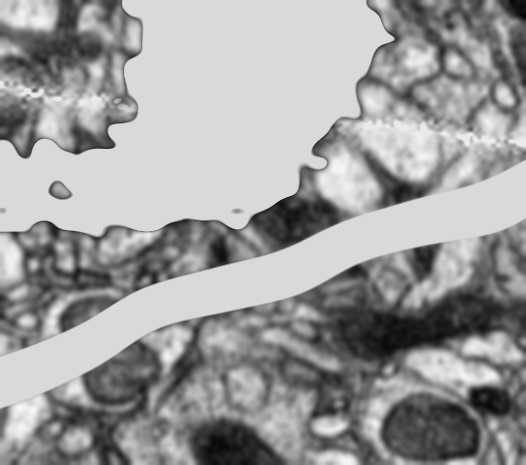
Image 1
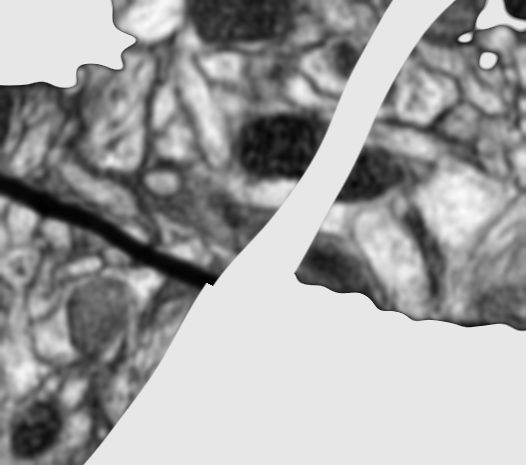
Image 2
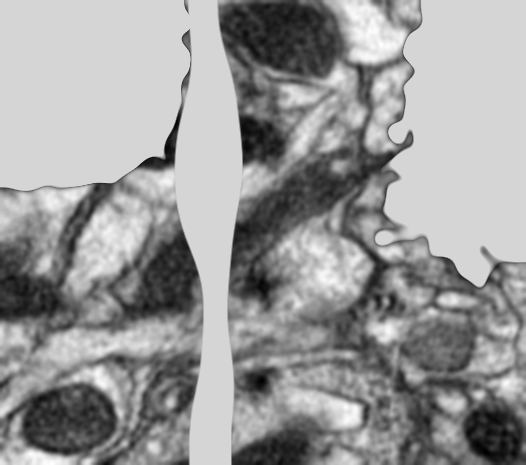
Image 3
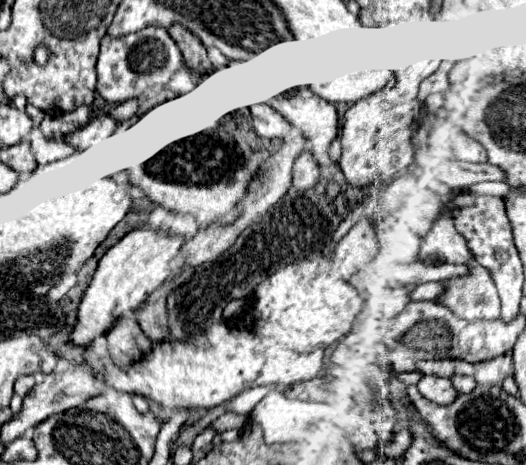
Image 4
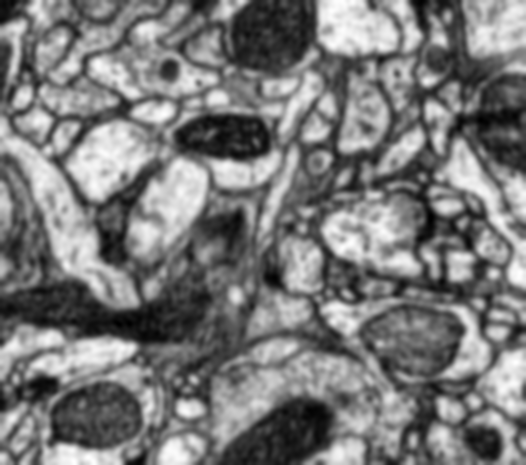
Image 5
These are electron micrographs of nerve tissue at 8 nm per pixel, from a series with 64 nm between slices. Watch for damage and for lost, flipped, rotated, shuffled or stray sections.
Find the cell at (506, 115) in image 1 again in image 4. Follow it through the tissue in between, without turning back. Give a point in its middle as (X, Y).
(18, 159)

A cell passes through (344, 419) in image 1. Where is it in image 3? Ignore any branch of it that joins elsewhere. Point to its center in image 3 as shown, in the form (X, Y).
(171, 397)

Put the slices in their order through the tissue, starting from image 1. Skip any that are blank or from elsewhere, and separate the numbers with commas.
1, 5, 2, 3, 4

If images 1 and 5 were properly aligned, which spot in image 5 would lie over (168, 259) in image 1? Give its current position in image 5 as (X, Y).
(321, 274)

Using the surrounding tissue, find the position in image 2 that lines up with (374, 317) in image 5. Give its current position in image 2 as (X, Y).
(125, 284)

